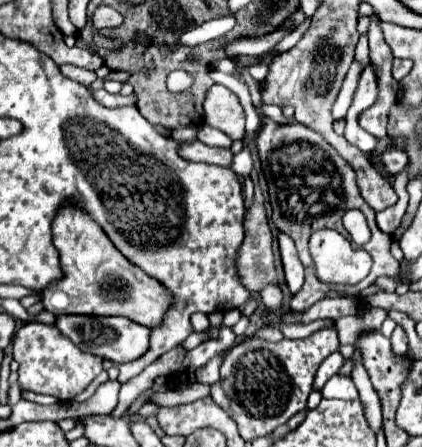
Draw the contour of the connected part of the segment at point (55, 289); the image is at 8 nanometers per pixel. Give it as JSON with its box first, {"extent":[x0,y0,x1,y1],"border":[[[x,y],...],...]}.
{"extent":[43,200,173,328],"border":[[[71,200],[63,204],[53,220],[53,244],[61,256],[63,278],[51,282],[43,290],[45,310],[61,314],[91,314],[91,316],[125,316],[137,324],[157,328],[163,324],[167,310],[173,306],[173,296],[155,278],[133,266],[111,244],[103,228]]]}

